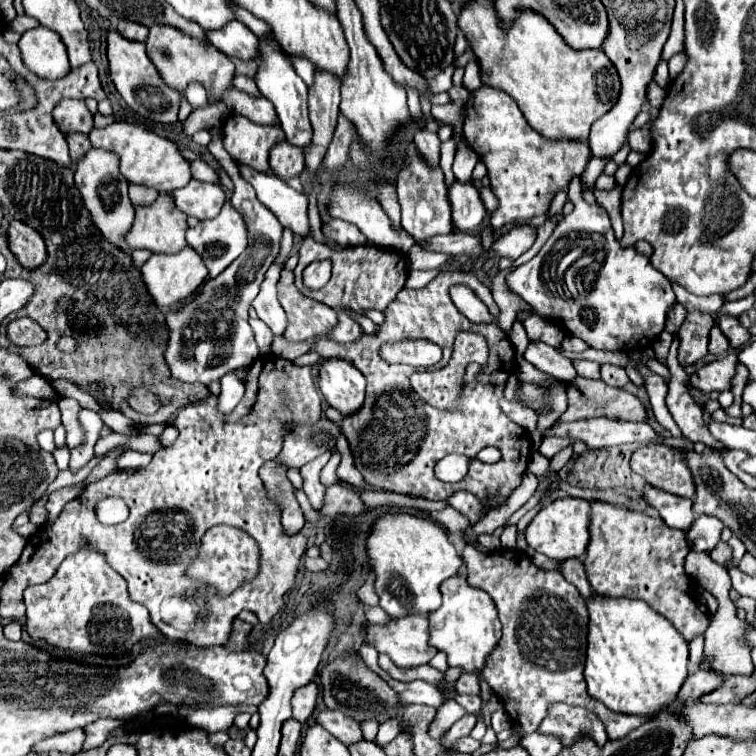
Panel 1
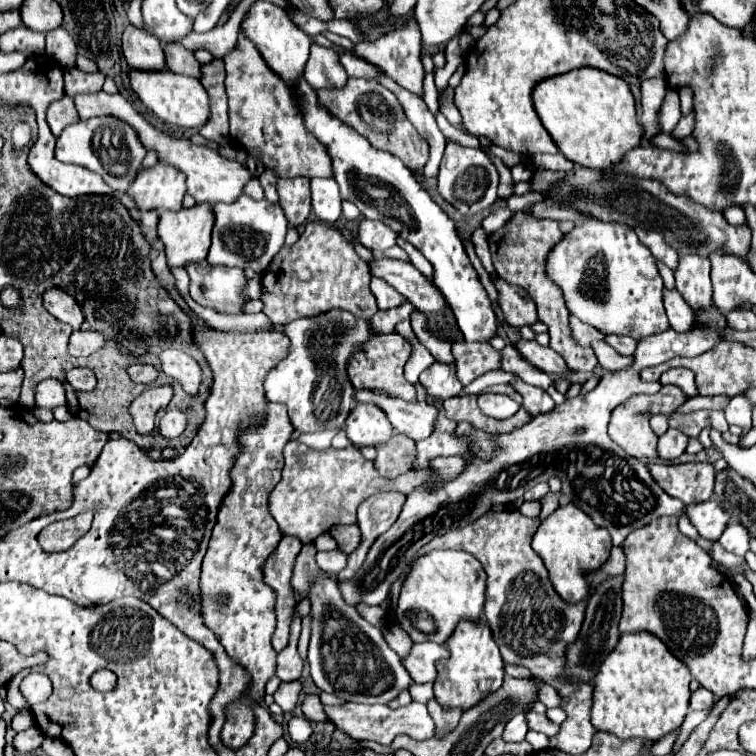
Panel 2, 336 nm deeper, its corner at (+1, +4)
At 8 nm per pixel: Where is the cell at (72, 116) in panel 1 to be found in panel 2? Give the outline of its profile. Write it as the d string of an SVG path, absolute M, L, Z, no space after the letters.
M77 67L65 69L65 93L69 97L77 97L79 93L97 93L101 91L105 77L101 73L93 73L87 75L83 71L79 71Z

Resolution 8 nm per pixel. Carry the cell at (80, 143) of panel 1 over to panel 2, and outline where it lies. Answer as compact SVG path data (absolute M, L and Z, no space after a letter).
M67 95L63 99L51 103L51 107L47 109L47 123L49 123L55 137L59 137L63 133L63 129L67 125L73 125L75 121L79 121L79 115L75 113L73 99Z

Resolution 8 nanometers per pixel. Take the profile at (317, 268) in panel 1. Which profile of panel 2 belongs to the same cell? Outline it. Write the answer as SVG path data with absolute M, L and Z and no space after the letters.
M373 257L369 263L371 275L385 279L391 287L403 293L419 311L441 311L445 307L443 295L409 263L389 257Z

